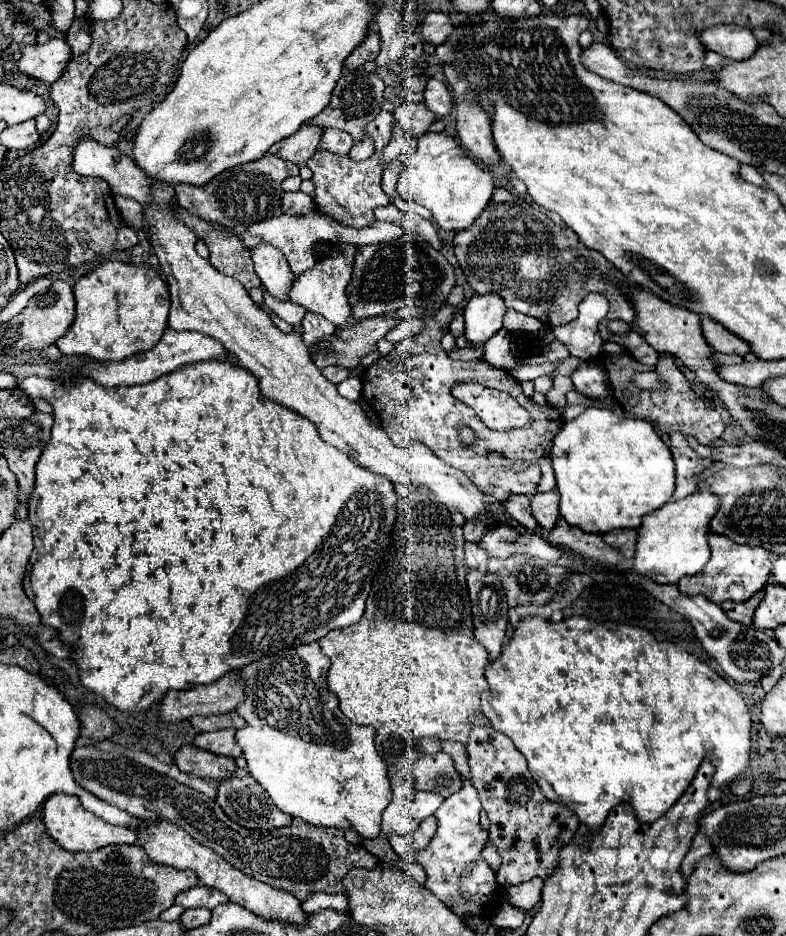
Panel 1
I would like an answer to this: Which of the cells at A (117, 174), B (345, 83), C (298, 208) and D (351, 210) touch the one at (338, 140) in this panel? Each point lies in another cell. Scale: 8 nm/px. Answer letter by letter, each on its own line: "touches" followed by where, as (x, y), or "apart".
A: apart
B: touches (344, 130)
C: apart
D: touches (332, 152)

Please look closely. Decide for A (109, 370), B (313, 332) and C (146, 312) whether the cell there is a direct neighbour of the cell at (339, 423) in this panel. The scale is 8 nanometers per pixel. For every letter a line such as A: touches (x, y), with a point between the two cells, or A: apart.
A: touches (201, 333)
B: touches (306, 345)
C: touches (170, 304)

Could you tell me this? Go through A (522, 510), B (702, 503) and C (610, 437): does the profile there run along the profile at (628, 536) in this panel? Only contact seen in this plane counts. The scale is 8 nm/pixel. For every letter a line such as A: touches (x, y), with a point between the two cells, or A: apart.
A: apart
B: touches (635, 545)
C: touches (618, 528)

